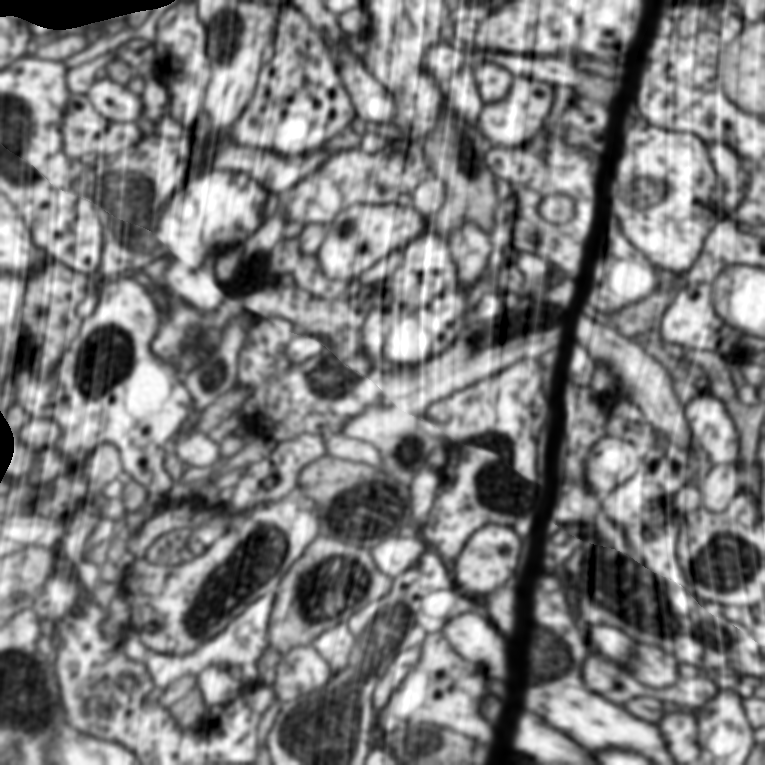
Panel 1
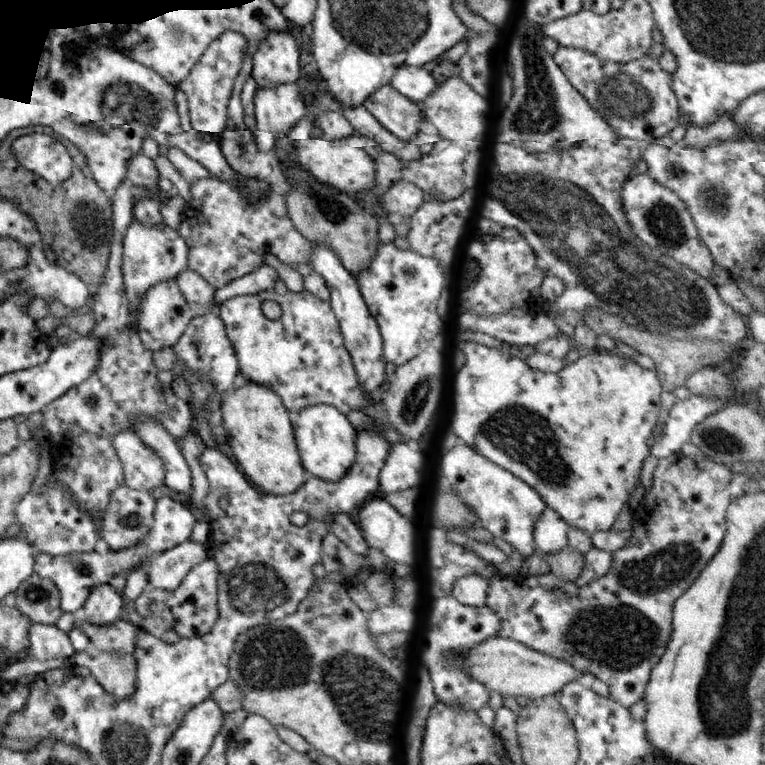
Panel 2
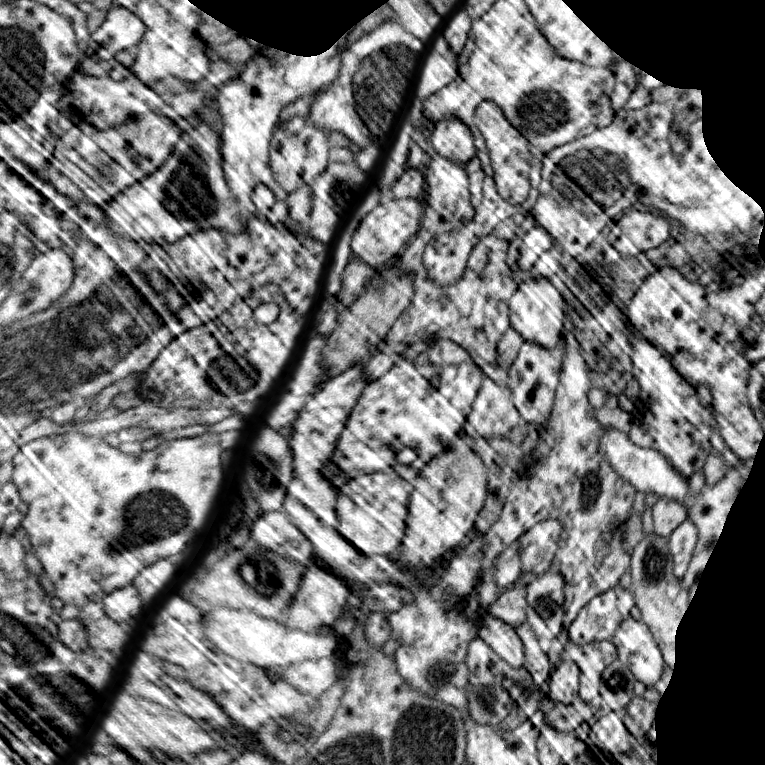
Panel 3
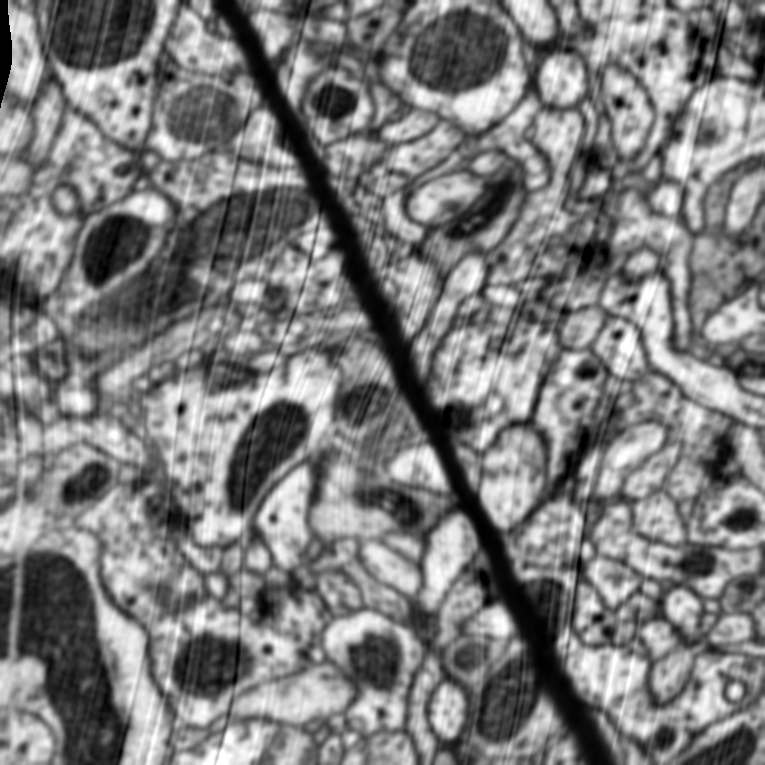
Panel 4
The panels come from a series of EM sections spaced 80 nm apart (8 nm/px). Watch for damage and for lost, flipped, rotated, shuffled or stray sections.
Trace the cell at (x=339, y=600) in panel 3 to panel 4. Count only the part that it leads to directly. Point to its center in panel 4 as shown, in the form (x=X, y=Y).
(x=459, y=535)

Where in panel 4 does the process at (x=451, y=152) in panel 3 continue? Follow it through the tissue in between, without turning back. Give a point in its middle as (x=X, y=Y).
(x=564, y=80)

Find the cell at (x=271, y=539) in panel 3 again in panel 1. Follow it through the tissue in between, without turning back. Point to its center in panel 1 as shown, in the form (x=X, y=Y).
(x=399, y=555)

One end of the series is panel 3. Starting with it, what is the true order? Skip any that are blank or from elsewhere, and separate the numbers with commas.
3, 2, 4, 1

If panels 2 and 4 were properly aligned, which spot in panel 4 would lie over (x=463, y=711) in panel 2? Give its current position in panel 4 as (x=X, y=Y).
(x=373, y=734)

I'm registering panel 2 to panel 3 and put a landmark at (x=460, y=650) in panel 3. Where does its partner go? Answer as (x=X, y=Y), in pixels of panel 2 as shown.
(x=232, y=568)

